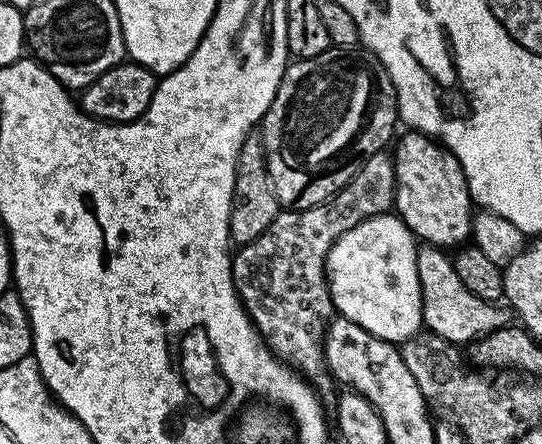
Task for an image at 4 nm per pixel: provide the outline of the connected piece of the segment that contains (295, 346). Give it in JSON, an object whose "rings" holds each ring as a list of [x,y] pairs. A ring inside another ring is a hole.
{"rings":[[[385,150],[367,160],[347,186],[325,204],[281,211],[259,238],[232,256],[233,289],[264,345],[321,393],[334,388],[324,362],[324,333],[334,316],[324,263],[342,234],[363,220],[385,215],[395,198],[396,162],[393,153]]]}

